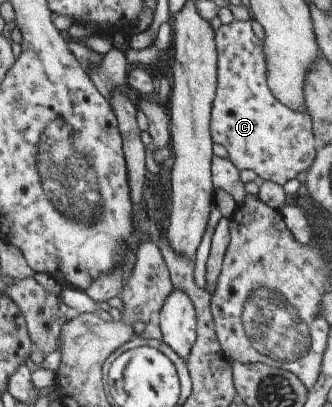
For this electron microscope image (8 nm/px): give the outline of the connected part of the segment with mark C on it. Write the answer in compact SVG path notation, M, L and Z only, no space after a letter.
M233 20L230 24L221 25L218 30L215 31L215 44L217 44L217 86L216 95L212 102L210 110L210 135L212 141L215 144L222 144L227 150L231 160L239 170L253 170L257 176L261 176L264 181L273 181L277 184L284 186L284 184L291 179L295 179L299 172L303 170L309 170L316 157L315 151L315 136L312 128L312 118L308 113L308 110L293 110L292 107L285 106L283 102L279 102L276 96L273 94L269 84L267 82L267 62L265 62L265 54L263 54L263 40L259 39L253 32L251 20L238 21Z

